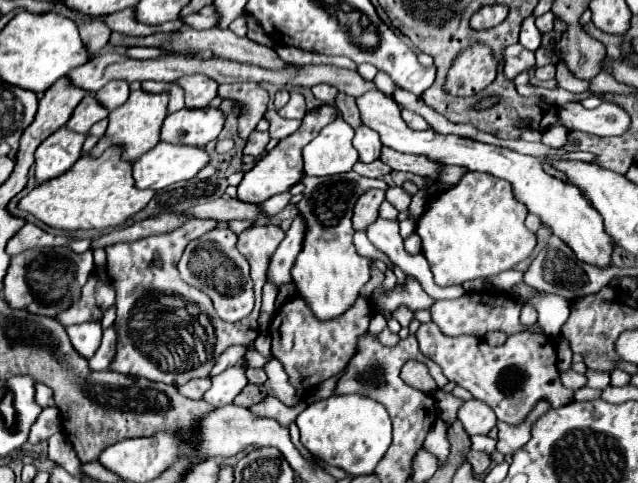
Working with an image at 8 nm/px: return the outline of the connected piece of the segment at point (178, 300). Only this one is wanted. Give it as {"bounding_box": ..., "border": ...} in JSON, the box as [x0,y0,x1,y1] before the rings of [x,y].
{"bounding_box":[105,219,286,386],"border":[[[213,219],[189,220],[173,232],[147,236],[135,242],[119,242],[105,248],[107,266],[115,278],[115,286],[119,286],[115,304],[117,346],[109,370],[181,386],[193,378],[207,378],[219,354],[229,346],[249,346],[257,338],[255,324],[261,308],[261,288],[265,284],[267,262],[286,234],[279,226],[267,224],[253,226],[239,236],[237,248],[251,264],[251,278],[255,282],[255,308],[247,318],[229,324],[215,316],[211,298],[205,292],[185,284],[177,270],[177,262],[185,246],[216,225],[217,221]]]}

